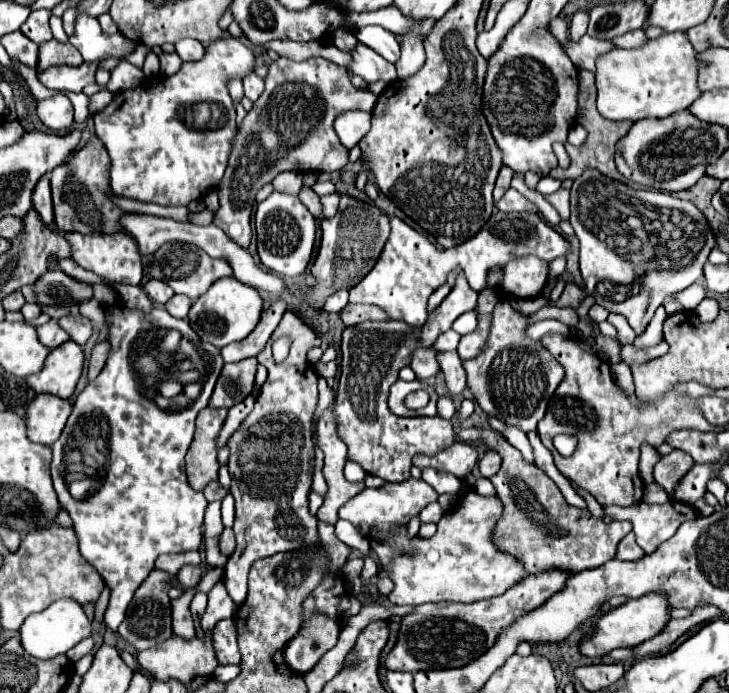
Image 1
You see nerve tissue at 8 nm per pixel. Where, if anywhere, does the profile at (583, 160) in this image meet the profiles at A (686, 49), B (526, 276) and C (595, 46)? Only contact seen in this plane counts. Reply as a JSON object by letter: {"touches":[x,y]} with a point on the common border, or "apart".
{"A":{"touches":[599,111]},"B":"apart","C":{"touches":[587,70]}}

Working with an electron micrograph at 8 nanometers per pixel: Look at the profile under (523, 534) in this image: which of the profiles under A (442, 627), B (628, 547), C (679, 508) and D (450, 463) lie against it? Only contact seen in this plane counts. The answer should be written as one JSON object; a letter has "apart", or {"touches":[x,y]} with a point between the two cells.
{"A":{"touches":[552,568]},"B":{"touches":[621,540]},"C":{"touches":[629,522]},"D":{"touches":[465,442]}}

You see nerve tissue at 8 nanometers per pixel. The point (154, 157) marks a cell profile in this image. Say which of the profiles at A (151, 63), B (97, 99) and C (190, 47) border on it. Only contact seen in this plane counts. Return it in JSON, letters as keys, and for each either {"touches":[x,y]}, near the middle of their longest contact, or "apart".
{"A":{"touches":[153,77]},"B":{"touches":[106,106]},"C":{"touches":[197,60]}}

